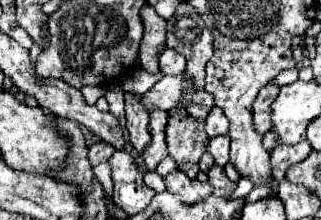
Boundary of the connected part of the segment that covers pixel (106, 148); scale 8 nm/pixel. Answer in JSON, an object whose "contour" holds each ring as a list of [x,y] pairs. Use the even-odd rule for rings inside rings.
{"contour":[[[99,141],[99,143],[93,143],[89,147],[89,161],[91,161],[91,165],[99,165],[99,163],[107,161],[113,153],[115,153],[113,145],[109,145],[105,141]]]}

